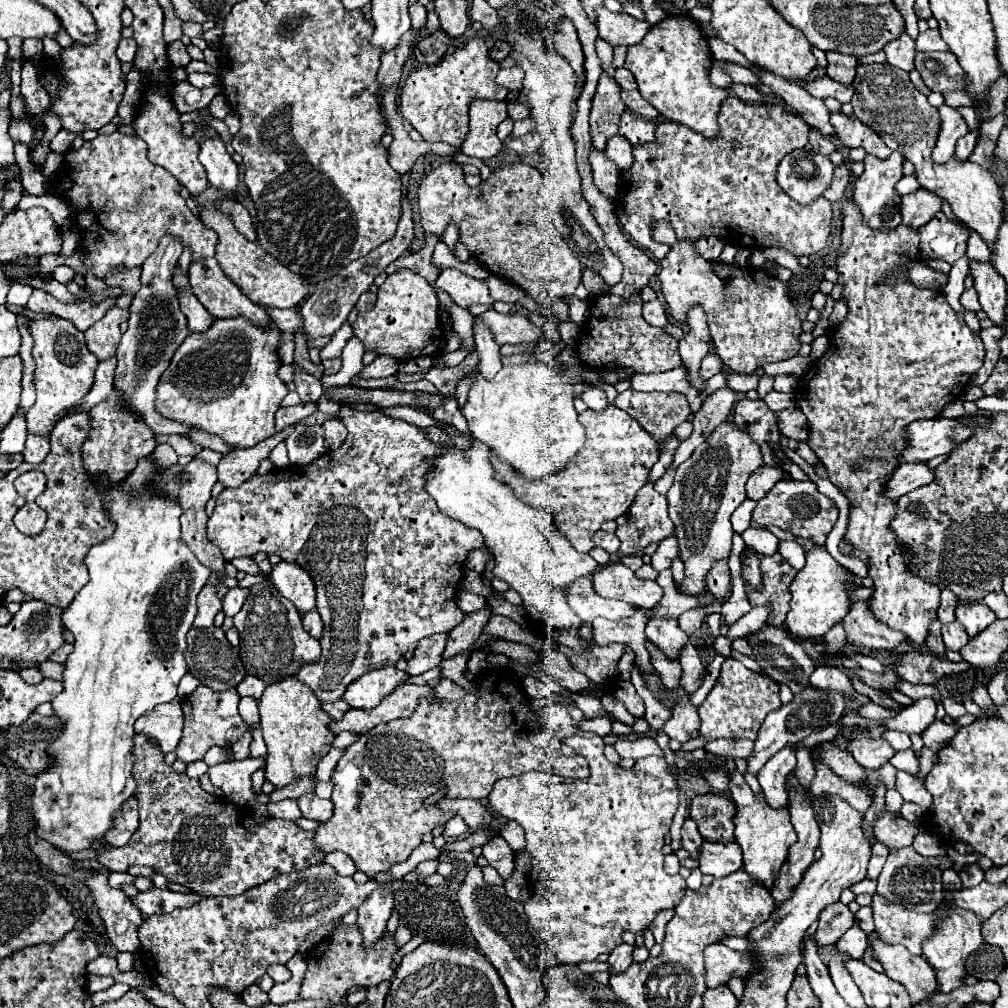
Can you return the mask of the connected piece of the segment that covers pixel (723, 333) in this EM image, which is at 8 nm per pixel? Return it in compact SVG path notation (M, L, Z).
M678 240L666 258L660 260L658 278L670 316L684 322L692 304L700 304L706 310L716 352L730 370L752 374L766 362L796 356L800 348L798 334L802 332L796 306L788 296L788 286L764 274L762 268L708 262L696 252L694 240Z

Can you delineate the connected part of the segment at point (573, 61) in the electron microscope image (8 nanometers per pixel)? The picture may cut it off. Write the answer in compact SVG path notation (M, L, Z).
M564 18L560 22L558 32L548 40L548 44L550 44L550 48L556 54L564 56L570 62L570 66L576 72L578 78L584 76L584 54L582 54L582 46L580 46L576 28L574 28L574 24L568 18Z

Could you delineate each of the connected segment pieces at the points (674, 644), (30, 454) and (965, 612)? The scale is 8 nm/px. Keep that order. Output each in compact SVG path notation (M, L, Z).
M660 572L656 578L664 588L664 598L652 608L652 618L646 626L646 638L652 640L658 648L662 648L668 656L676 658L680 648L688 642L688 634L678 626L678 616L690 608L700 606L700 598L682 594L676 590L672 572Z
M28 434L28 440L26 440L26 448L24 448L24 462L32 462L32 464L38 464L46 458L50 450L50 436L36 436L36 434Z
M978 602L978 604L958 604L956 606L956 620L964 626L966 634L970 638L978 636L978 632L986 630L994 620L994 612L984 604L984 602Z

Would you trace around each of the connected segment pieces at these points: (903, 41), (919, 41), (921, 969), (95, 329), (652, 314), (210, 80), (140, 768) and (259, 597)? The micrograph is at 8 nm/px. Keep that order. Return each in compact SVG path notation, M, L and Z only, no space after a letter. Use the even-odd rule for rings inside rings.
M902 32L896 40L890 40L886 46L884 46L884 52L888 56L888 64L896 66L896 68L902 68L906 72L910 72L914 68L914 40Z
M926 30L916 38L916 52L918 50L946 50L946 42L940 38L938 30Z
M870 934L870 938L874 946L874 958L884 966L884 972L892 980L906 988L912 1004L920 1004L936 992L938 982L934 970L922 956L914 956L898 944L882 944L876 934Z
M112 306L102 320L92 324L86 334L86 346L88 350L102 362L112 356L116 356L116 348L120 344L120 324L128 320L128 310L122 310L118 306Z
M652 300L652 302L646 302L644 304L644 320L650 324L650 326L668 326L668 316L664 312L664 306L660 304L660 300Z
M196 72L188 76L188 82L196 88L210 88L214 84L218 84L218 74L210 74L210 72Z
M134 736L134 768L132 776L136 780L136 798L140 808L140 826L132 834L130 842L122 848L104 848L100 850L100 862L116 872L126 872L134 864L150 866L156 874L162 874L170 882L188 886L192 892L202 892L204 896L238 896L262 882L268 882L280 874L298 872L312 864L322 862L314 850L312 834L290 820L268 818L264 824L256 824L248 808L230 804L228 800L217 798L202 790L200 780L190 778L188 774L176 774L172 766L164 764L164 754L158 748L156 740L146 736Z
M268 580L250 588L246 604L234 616L234 626L240 632L240 660L246 672L258 676L266 684L294 676L300 666L318 662L320 658L320 642L304 632L294 604L282 598Z

